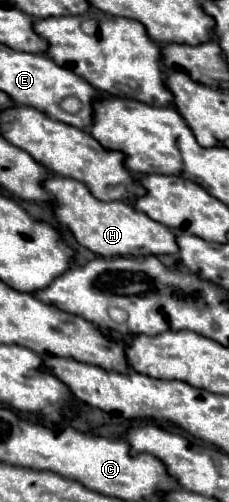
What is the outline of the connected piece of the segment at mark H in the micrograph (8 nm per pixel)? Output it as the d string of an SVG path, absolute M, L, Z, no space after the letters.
M48 176L42 180L42 188L50 192L56 202L52 204L56 220L64 224L76 242L94 254L100 256L158 256L158 254L176 254L176 238L170 228L164 224L148 218L142 212L136 212L132 204L124 200L114 200L114 202L100 202L96 200L88 188L72 178L62 178L62 176Z

